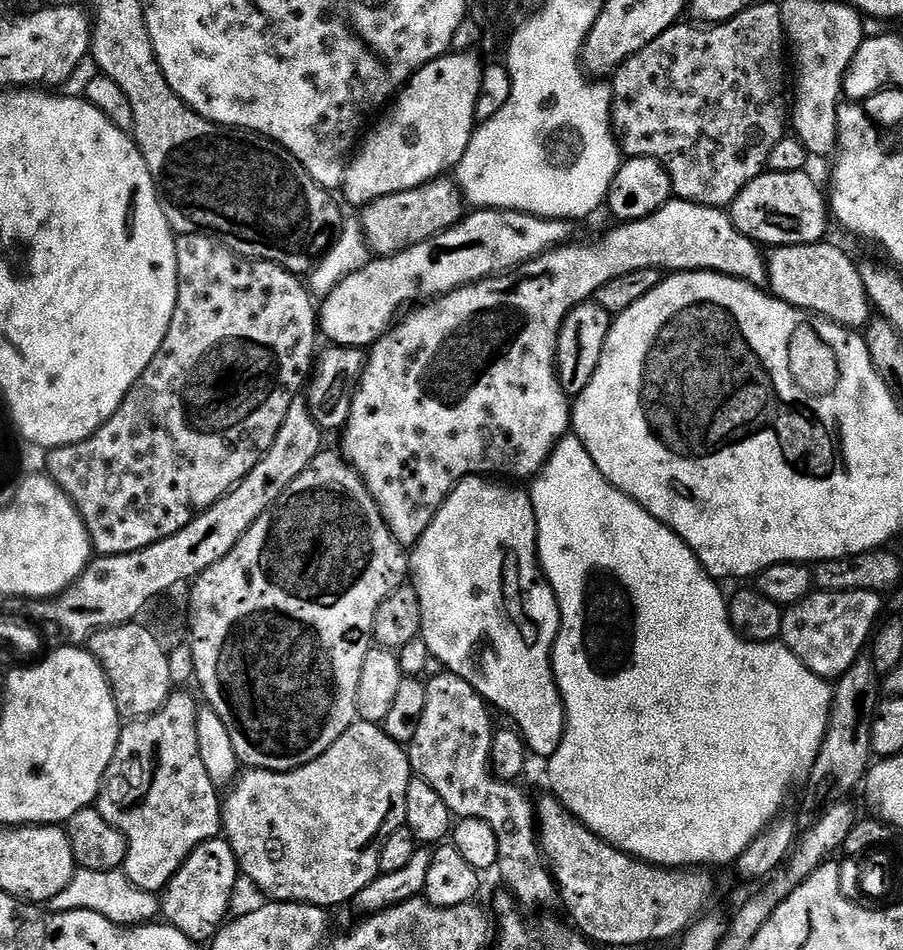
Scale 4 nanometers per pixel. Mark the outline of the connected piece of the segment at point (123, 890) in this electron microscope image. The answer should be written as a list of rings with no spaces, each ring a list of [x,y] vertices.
[[[77,871],[68,888],[62,890],[46,905],[50,912],[69,912],[70,910],[90,910],[102,914],[121,926],[139,926],[155,921],[161,915],[162,904],[157,893],[147,892],[130,883],[123,871],[86,872]]]

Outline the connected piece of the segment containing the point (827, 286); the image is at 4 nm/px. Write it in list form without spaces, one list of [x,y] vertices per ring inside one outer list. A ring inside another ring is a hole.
[[[823,240],[814,244],[771,249],[766,259],[773,295],[788,305],[834,321],[844,328],[865,329],[872,318],[872,305],[860,276],[859,265],[840,247],[829,242]]]

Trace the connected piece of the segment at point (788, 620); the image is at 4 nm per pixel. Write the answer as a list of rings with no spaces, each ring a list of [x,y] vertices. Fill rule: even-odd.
[[[813,590],[806,598],[783,609],[780,640],[814,675],[822,680],[835,681],[850,670],[869,647],[874,629],[881,619],[880,600],[881,593],[866,590],[857,592]]]

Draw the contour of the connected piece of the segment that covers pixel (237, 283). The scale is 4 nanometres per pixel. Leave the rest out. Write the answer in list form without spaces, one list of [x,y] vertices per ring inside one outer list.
[[[196,232],[177,236],[176,257],[178,258],[176,309],[158,354],[152,359],[148,369],[140,375],[140,381],[129,392],[118,411],[89,440],[82,440],[65,448],[53,448],[47,453],[47,475],[51,476],[52,481],[74,502],[81,518],[84,519],[88,536],[92,540],[93,553],[97,557],[130,554],[146,546],[154,546],[178,534],[178,530],[185,528],[195,516],[231,493],[254,470],[265,452],[270,450],[275,435],[278,434],[287,416],[287,411],[290,410],[293,401],[301,395],[314,368],[314,357],[317,355],[318,308],[315,303],[312,305],[312,296],[304,289],[304,284],[300,281],[303,279],[297,273],[287,272],[285,268],[274,262],[248,260],[245,256],[234,254],[218,241],[200,236]]]

